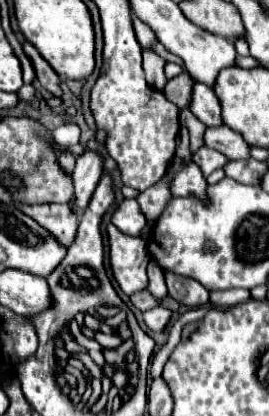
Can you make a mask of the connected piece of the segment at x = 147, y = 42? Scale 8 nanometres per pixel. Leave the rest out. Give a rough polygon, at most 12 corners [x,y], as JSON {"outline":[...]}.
{"outline":[[133,18],[135,36],[143,50],[151,48],[163,60],[183,66],[179,56],[167,52],[153,38],[147,24]]}

